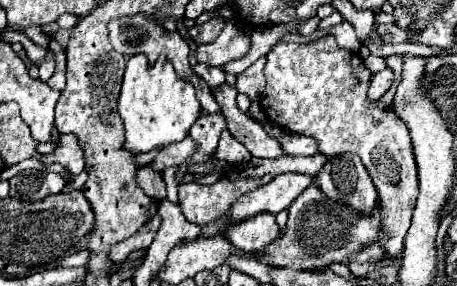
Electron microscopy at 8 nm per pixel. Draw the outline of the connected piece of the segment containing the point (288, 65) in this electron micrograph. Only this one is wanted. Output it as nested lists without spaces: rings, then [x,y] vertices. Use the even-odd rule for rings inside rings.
[[[333,35],[319,37],[311,43],[277,43],[269,55],[265,65],[265,91],[259,95],[259,105],[269,121],[277,123],[279,127],[313,137],[319,143],[319,153],[325,157],[333,157],[337,153],[355,151],[363,159],[367,167],[383,209],[383,231],[385,237],[379,241],[381,249],[387,251],[391,257],[401,257],[403,253],[403,239],[411,225],[411,213],[417,199],[417,165],[413,161],[413,147],[407,125],[397,117],[395,111],[383,107],[379,101],[371,101],[367,97],[367,89],[371,83],[373,73],[365,67],[359,55],[353,55],[347,49],[341,49]]]

